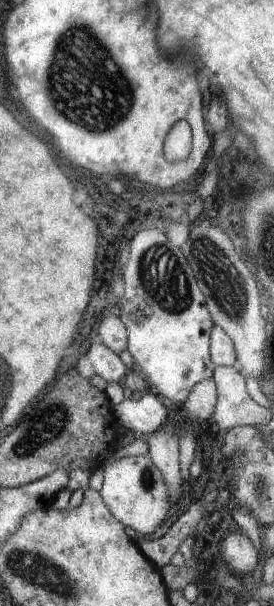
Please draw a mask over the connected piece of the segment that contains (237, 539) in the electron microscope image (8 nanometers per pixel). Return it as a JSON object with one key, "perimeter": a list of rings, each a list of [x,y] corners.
{"perimeter":[[[239,529],[226,533],[219,543],[219,550],[223,565],[234,574],[245,576],[257,566],[257,550],[245,536],[241,536]]]}

